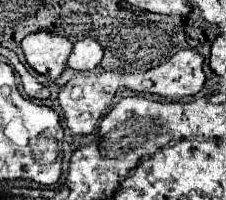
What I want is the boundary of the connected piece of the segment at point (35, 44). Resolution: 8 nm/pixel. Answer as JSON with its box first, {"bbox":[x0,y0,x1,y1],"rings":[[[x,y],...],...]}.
{"bbox":[20,31,72,81],"rings":[[[38,31],[36,35],[26,37],[20,47],[24,51],[26,63],[36,73],[42,73],[52,81],[62,75],[66,69],[66,59],[72,51],[72,43],[66,37],[48,31]]]}

